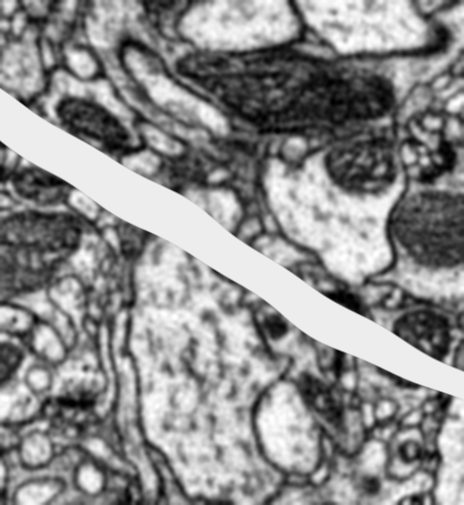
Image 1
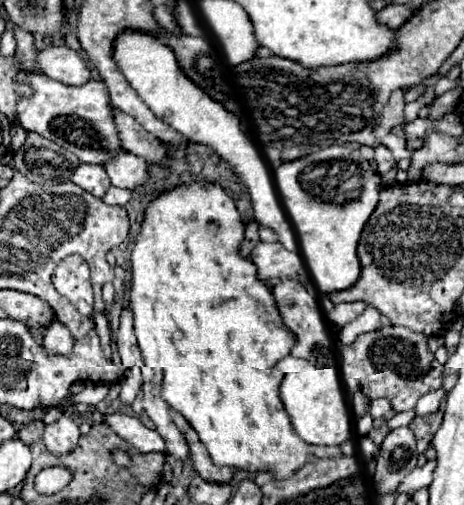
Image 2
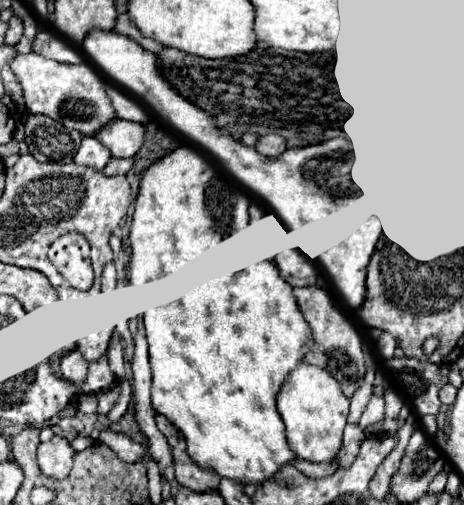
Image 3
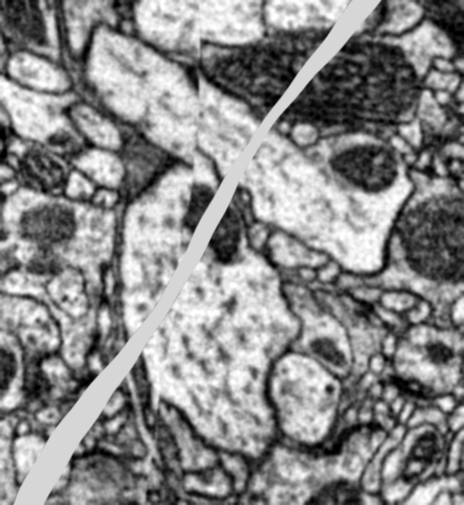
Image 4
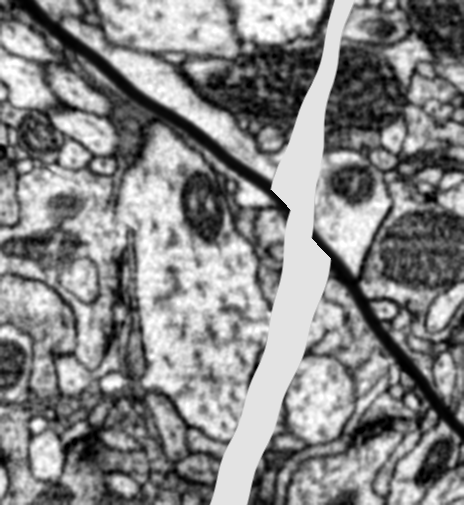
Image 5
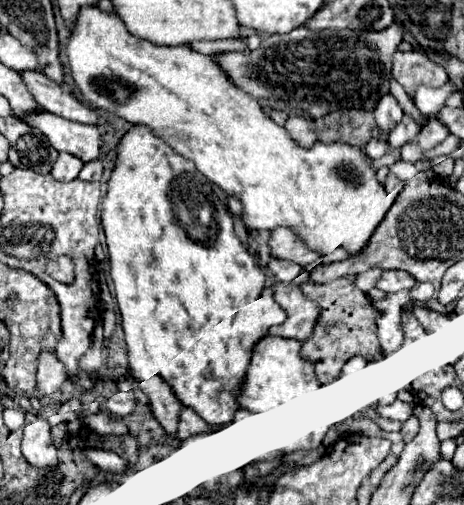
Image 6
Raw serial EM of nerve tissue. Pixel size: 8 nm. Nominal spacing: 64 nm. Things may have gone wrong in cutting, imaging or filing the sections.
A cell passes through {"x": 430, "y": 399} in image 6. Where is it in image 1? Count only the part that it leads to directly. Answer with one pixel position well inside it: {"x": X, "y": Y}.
{"x": 421, "y": 340}

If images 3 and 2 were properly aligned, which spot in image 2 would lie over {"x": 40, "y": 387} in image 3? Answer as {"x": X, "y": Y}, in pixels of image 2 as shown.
{"x": 44, "y": 370}

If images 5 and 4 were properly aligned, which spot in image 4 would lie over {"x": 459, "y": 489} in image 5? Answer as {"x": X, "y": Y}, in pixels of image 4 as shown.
{"x": 442, "y": 488}

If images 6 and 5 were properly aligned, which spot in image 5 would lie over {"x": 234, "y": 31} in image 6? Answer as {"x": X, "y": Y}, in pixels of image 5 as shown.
{"x": 222, "y": 39}

